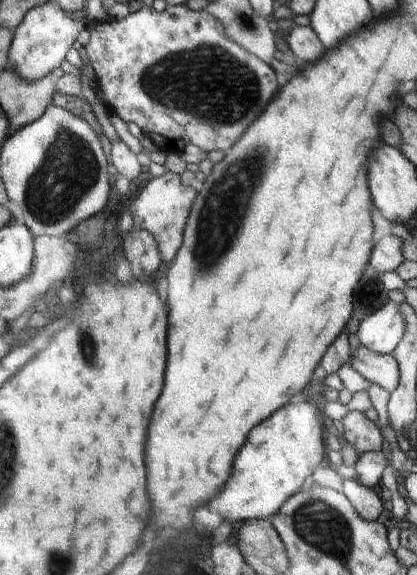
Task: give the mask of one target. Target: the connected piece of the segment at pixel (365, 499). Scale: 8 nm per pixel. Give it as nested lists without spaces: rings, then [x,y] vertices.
[[[344,480],[342,494],[353,504],[354,508],[364,519],[380,519],[384,510],[384,502],[379,496],[378,490],[373,490],[361,485],[355,480]]]

